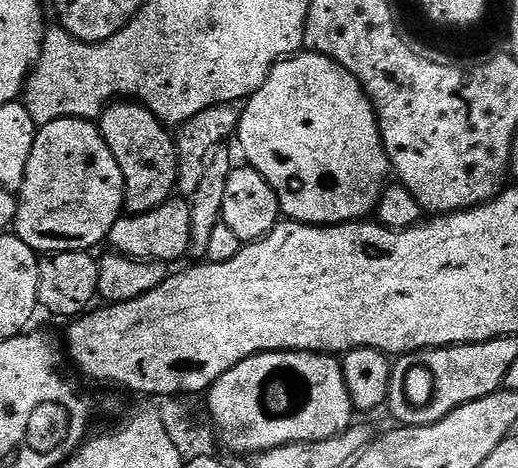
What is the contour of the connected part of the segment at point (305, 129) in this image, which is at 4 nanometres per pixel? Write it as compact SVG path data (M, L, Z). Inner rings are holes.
M313 51L293 54L272 67L268 79L264 79L262 86L253 95L247 97L241 106L236 141L242 144L242 153L250 160L247 161L249 168L264 175L264 179L270 184L272 191L276 191L281 216L298 221L301 225L347 225L350 221L369 218L377 210L378 200L382 198L382 191L388 184L386 176L391 176L392 173L386 149L382 146L382 132L378 126L378 116L374 113L372 103L363 91L362 85L344 67L340 67L322 53Z

